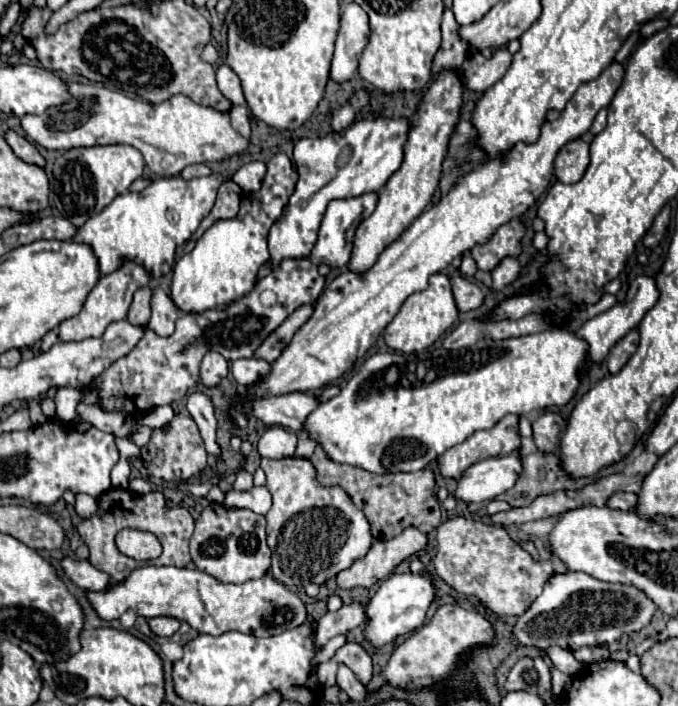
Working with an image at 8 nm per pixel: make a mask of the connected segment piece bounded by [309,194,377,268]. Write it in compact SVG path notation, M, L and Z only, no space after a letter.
M363 194L357 198L345 198L345 200L335 200L331 202L331 206L325 212L323 224L319 228L319 238L315 242L315 248L309 256L309 260L317 266L327 264L329 268L343 268L347 266L349 258L351 258L351 250L353 250L353 238L355 238L355 230L361 224L361 220L365 220L367 216L371 216L371 212L375 210L377 204L377 194Z

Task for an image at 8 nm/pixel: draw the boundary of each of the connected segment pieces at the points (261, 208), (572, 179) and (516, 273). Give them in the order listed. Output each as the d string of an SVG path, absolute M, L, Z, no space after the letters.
M275 154L267 162L267 174L257 192L241 198L241 208L235 218L215 222L197 240L195 248L185 254L173 268L171 298L183 312L205 312L217 306L231 304L243 298L253 286L259 268L267 262L267 234L271 226L281 220L285 206L297 184L297 170L285 154Z
M573 140L559 152L555 160L555 176L563 184L575 184L583 178L589 166L589 144L585 140Z
M505 258L493 272L491 272L491 276L493 276L493 290L495 292L499 292L499 290L503 290L503 288L507 288L509 284L513 284L519 276L521 276L521 266L519 266L519 262L515 260L515 258Z

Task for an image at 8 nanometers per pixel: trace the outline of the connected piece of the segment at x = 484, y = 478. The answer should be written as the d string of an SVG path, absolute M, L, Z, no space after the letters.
M515 450L507 456L481 460L477 464L473 464L461 476L455 498L463 500L463 502L493 500L495 496L513 488L521 470L523 470L523 464L521 464L519 450Z

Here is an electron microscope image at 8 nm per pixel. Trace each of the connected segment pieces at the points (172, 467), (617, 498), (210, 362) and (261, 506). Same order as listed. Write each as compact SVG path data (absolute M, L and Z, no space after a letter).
M175 414L175 418L167 424L167 428L155 428L149 444L141 448L139 458L151 476L167 482L187 480L189 476L199 474L207 464L207 452L199 428L195 426L195 420L191 416L183 416L183 414Z
M615 492L615 494L609 498L607 506L617 508L617 510L625 510L625 512L635 512L637 500L639 500L637 494L631 494L631 492Z
M207 352L201 362L201 384L217 386L229 374L229 362L219 352Z
M253 486L251 490L239 492L239 490L231 490L225 494L225 502L223 506L231 506L231 508L249 508L257 514L267 514L271 508L271 494L267 490L267 486Z

